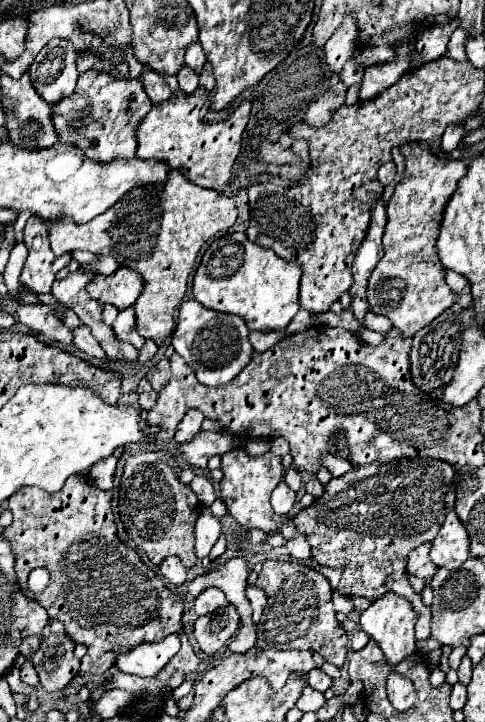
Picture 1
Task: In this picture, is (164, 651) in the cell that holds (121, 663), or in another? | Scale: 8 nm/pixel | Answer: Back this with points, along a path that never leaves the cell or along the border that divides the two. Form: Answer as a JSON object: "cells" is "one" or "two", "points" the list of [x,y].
{"cells":"one","points":[[160,648]]}

